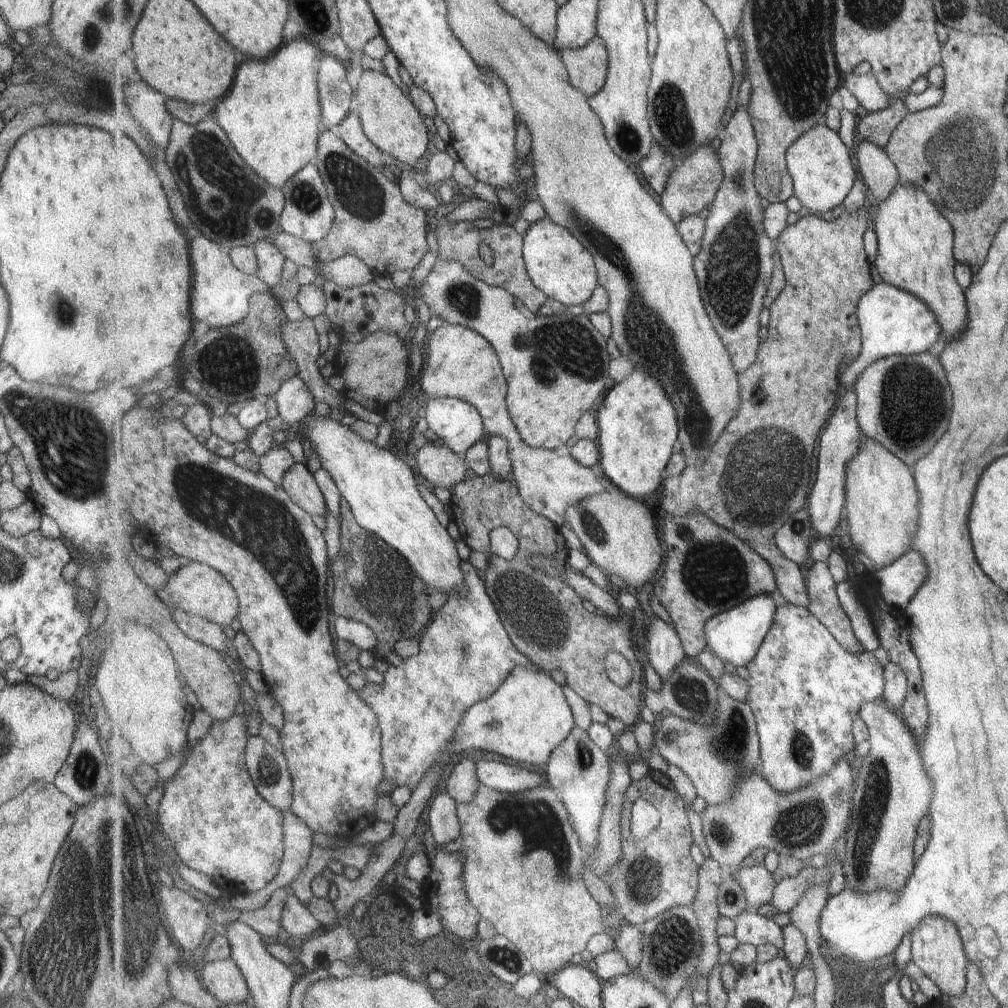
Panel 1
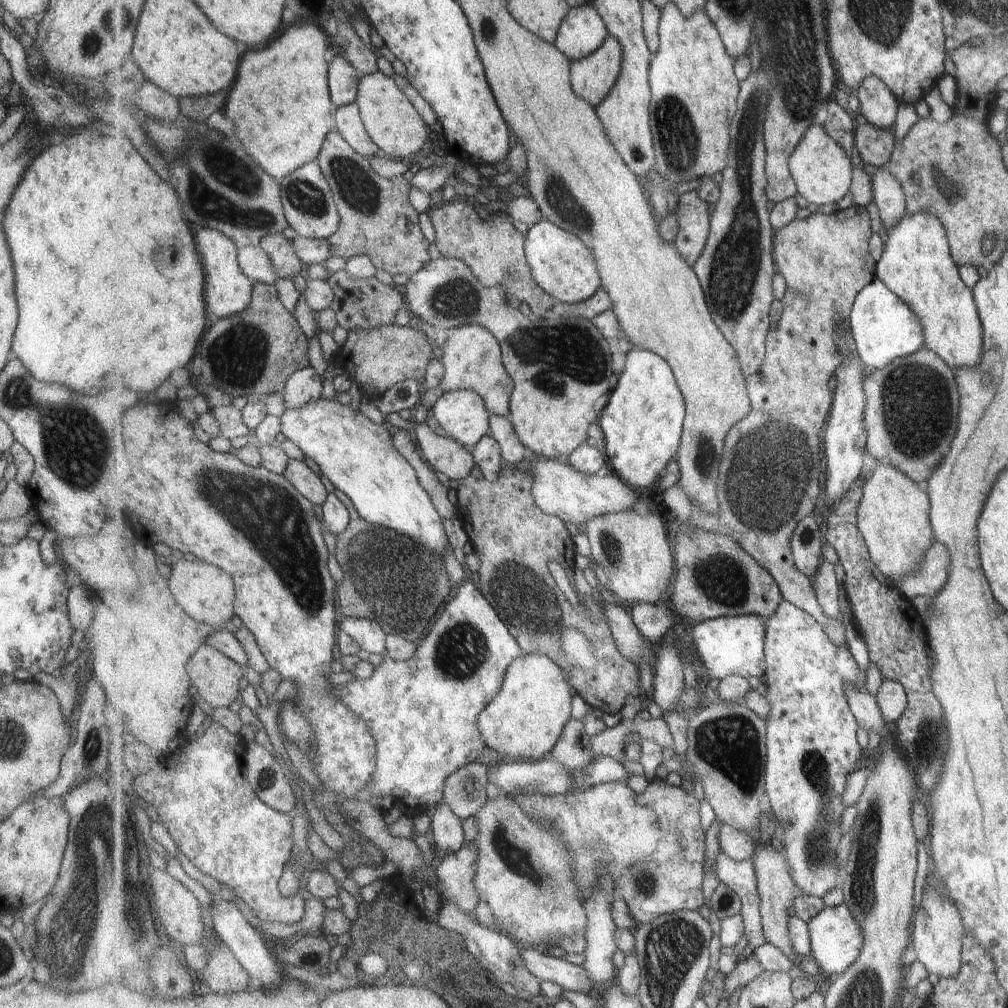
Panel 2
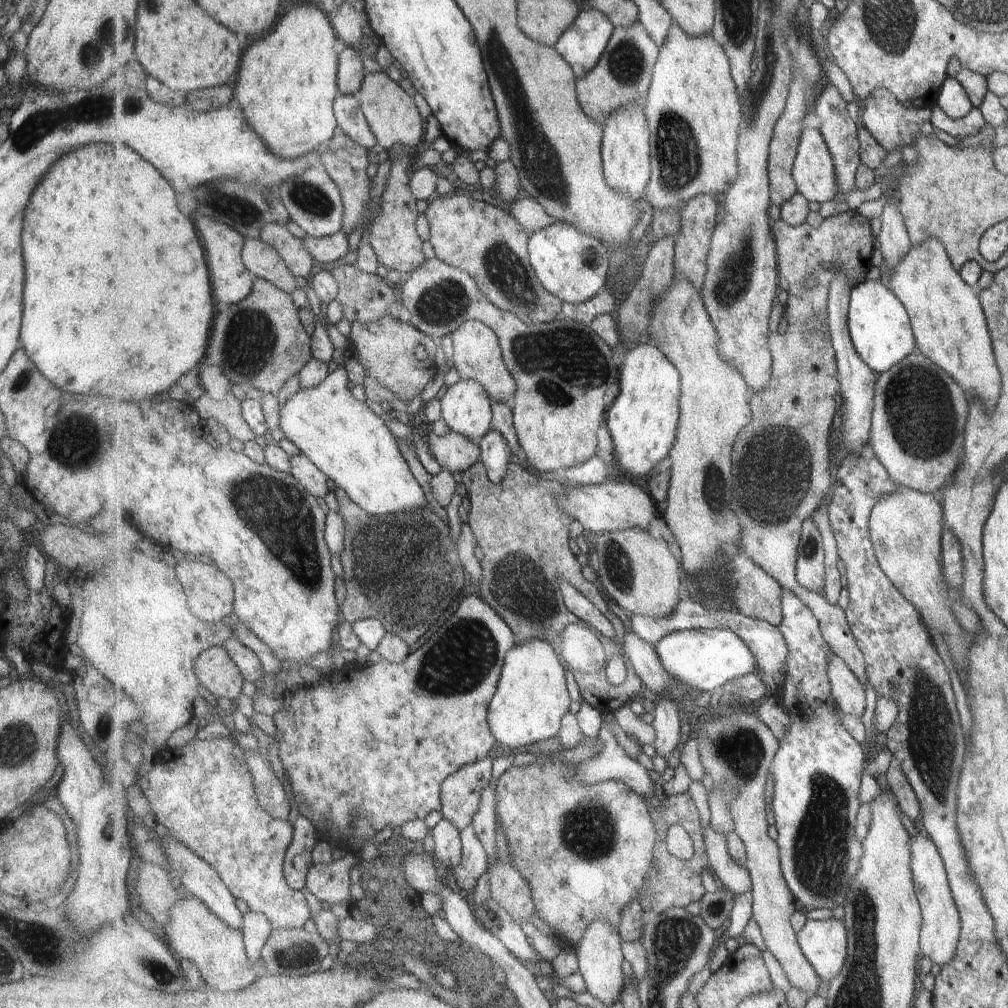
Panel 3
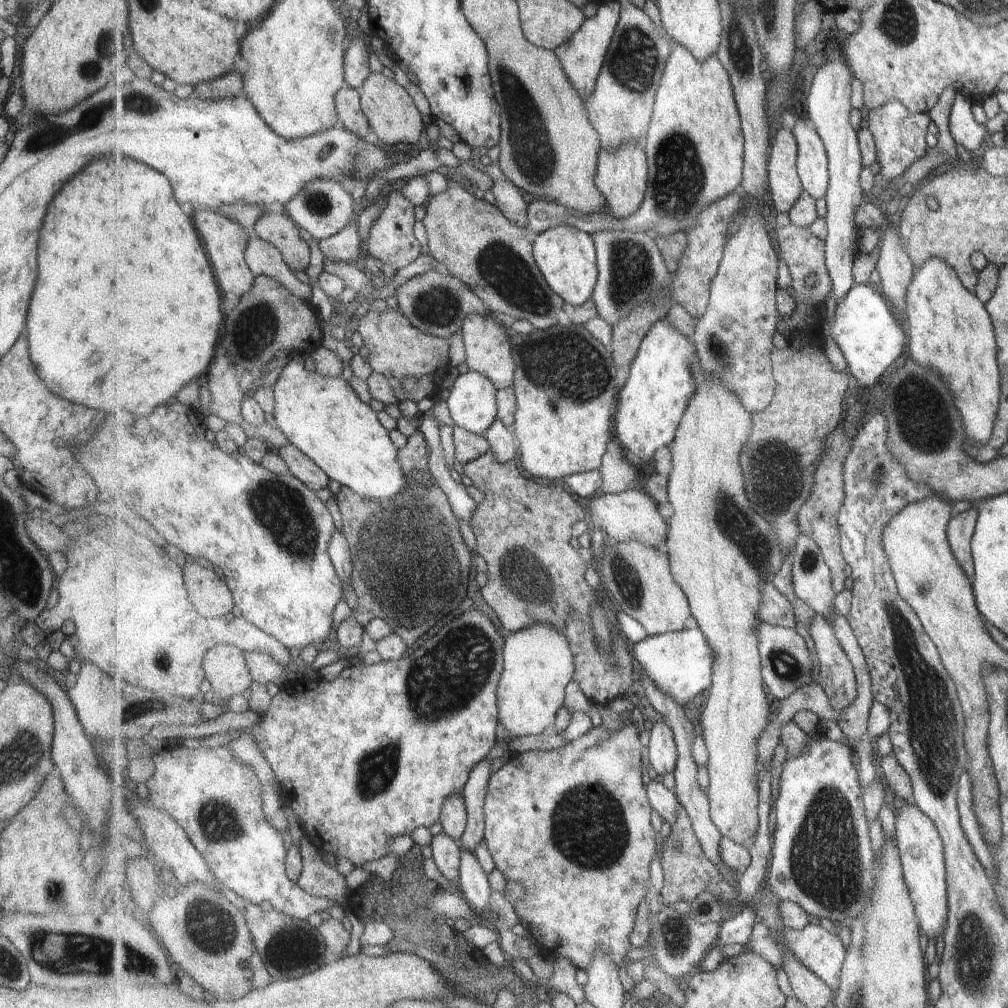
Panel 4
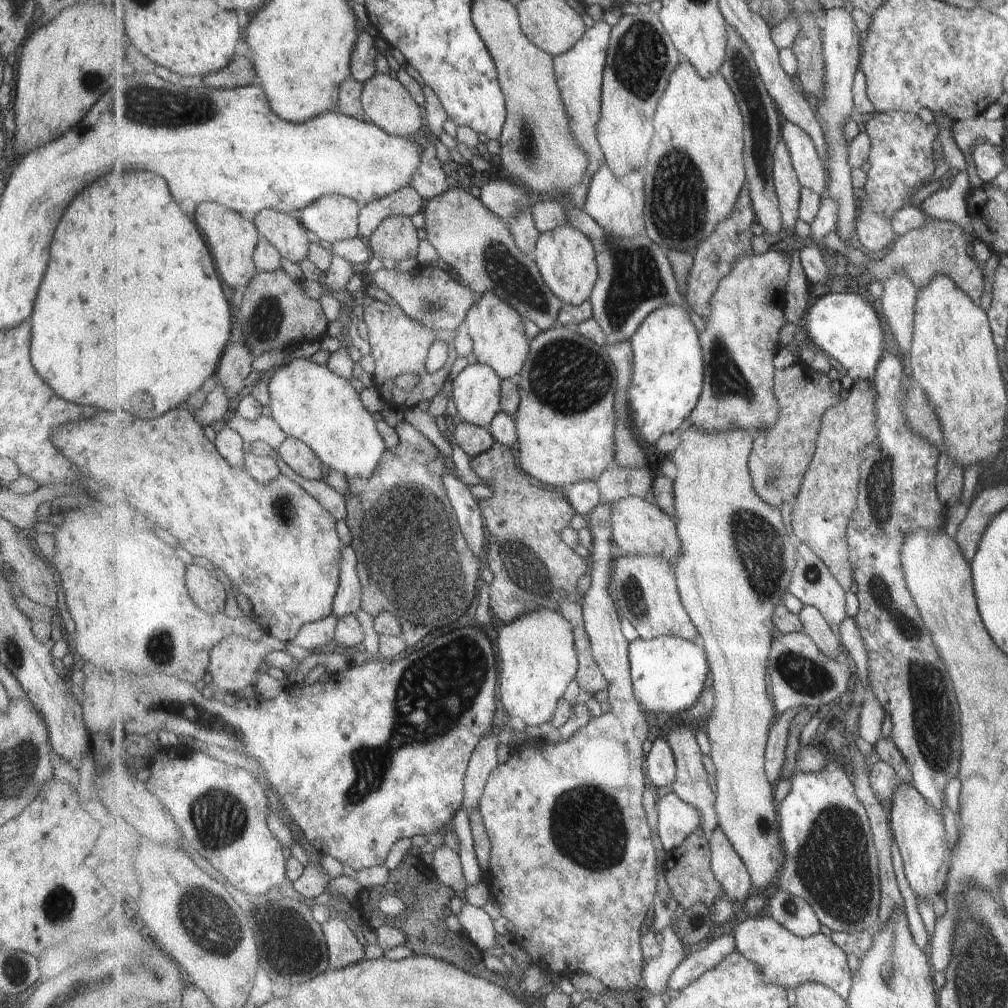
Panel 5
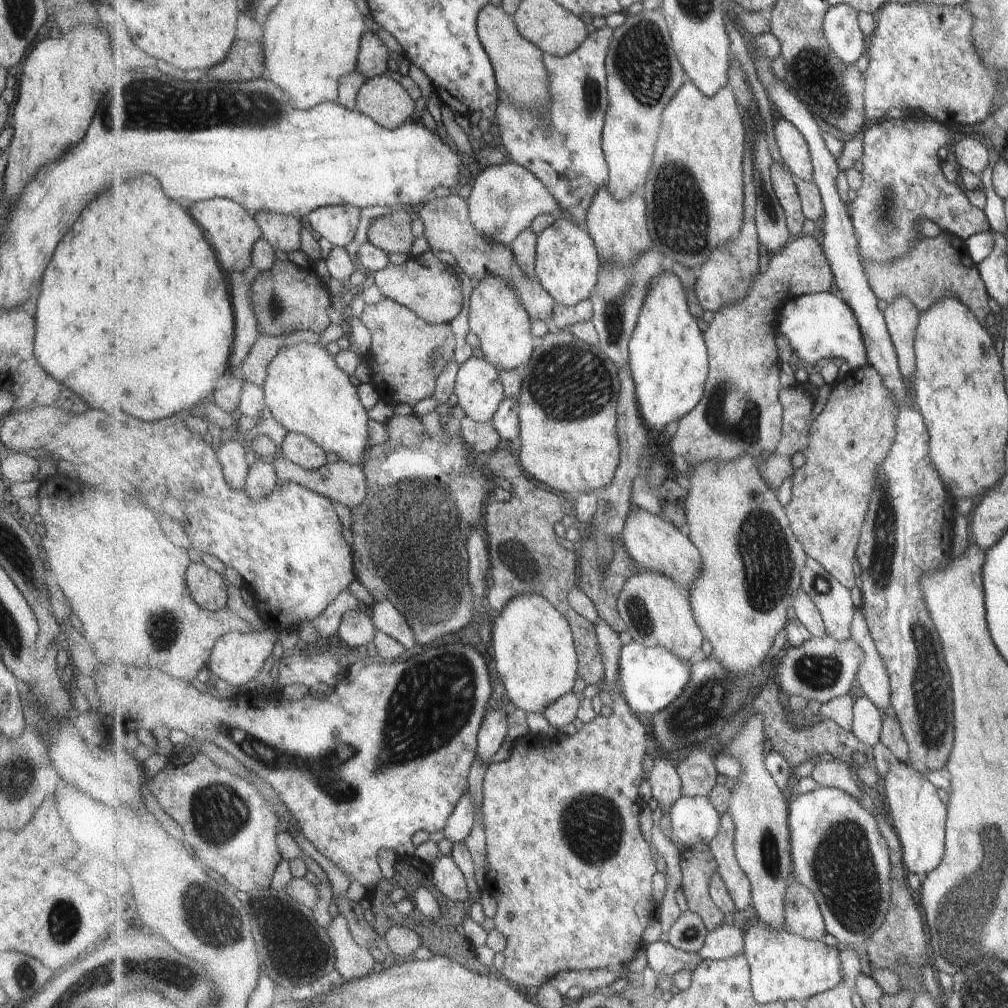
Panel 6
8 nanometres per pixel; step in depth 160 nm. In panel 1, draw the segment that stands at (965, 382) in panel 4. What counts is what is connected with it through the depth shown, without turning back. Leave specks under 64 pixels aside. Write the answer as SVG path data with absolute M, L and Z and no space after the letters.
M898 184L895 192L883 202L877 203L878 211L874 231L878 239L875 265L885 283L903 289L903 292L919 298L937 318L941 326L940 339L963 332L967 322L966 297L954 277L954 235L949 221L943 217L937 206L921 189L913 185Z

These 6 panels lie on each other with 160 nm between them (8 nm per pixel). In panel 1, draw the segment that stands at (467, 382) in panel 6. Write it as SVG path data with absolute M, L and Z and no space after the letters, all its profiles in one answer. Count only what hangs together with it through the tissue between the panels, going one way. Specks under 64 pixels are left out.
M457 397L430 399L425 418L428 434L436 434L462 458L488 436L478 408Z

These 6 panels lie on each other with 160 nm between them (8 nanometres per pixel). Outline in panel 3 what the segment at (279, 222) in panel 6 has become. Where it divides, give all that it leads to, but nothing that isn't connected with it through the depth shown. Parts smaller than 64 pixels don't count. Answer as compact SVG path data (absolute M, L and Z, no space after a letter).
M266 224L260 238L279 251L295 276L302 276L304 279L312 276L311 272L313 272L313 266L315 266L315 259L306 249L304 239L293 236L286 224Z

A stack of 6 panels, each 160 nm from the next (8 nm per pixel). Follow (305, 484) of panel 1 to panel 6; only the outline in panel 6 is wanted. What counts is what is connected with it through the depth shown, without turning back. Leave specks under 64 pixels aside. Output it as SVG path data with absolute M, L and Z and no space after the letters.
M296 433L288 434L284 445L280 447L280 453L309 472L320 470L329 463L329 454L321 446L315 444L311 438Z

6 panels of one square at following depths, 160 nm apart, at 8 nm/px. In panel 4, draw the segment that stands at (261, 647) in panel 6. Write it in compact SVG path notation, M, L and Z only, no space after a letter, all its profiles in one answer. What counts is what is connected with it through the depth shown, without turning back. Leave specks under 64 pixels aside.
M227 643L215 645L204 659L206 678L220 700L243 694L254 683L242 648Z

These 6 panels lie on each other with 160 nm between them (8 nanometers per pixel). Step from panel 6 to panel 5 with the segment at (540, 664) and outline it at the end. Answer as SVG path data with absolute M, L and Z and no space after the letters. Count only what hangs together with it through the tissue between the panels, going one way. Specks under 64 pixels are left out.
M545 608L521 616L511 624L504 624L498 632L498 656L504 711L521 719L526 726L551 723L567 688L578 676L578 653L571 622L559 612Z

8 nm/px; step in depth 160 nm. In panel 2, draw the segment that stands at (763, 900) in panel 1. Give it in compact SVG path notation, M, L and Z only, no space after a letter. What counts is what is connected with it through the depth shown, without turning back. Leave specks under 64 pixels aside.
M725 851L716 858L715 869L719 880L731 887L742 900L742 917L747 946L755 949L768 942L760 913L760 890L755 865L751 859L733 860Z

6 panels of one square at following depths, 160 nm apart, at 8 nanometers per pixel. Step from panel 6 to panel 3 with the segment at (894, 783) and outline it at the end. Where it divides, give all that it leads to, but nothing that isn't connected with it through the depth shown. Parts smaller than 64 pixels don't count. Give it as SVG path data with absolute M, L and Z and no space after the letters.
M919 834L910 840L910 868L914 883L914 892L918 895L919 904L922 905L922 930L919 935L919 948L923 956L932 960L939 967L953 959L958 944L960 930L957 918L957 905L951 900L949 878L945 878L942 858L934 841Z

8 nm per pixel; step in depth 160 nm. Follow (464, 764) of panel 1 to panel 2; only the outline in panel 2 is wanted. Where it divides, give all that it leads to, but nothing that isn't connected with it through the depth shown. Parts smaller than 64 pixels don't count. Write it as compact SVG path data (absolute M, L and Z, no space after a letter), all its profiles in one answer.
M469 763L446 780L443 802L457 814L461 820L476 817L486 805L487 784L490 767L481 763Z

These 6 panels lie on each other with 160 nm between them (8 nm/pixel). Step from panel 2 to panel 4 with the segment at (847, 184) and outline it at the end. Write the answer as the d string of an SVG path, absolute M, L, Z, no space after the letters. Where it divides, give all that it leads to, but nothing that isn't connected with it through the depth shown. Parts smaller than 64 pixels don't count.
M797 119L792 128L798 142L798 175L813 198L825 199L830 187L828 154L822 137L807 121Z

